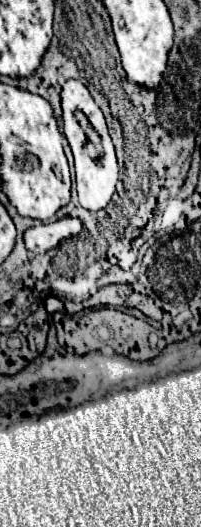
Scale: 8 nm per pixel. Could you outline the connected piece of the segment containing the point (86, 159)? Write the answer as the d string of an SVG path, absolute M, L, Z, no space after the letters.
M67 81L61 89L61 109L63 109L63 133L71 145L74 157L76 189L85 199L96 199L104 208L115 193L115 183L119 175L115 147L107 133L105 117L97 103L93 101L89 89L81 81Z

